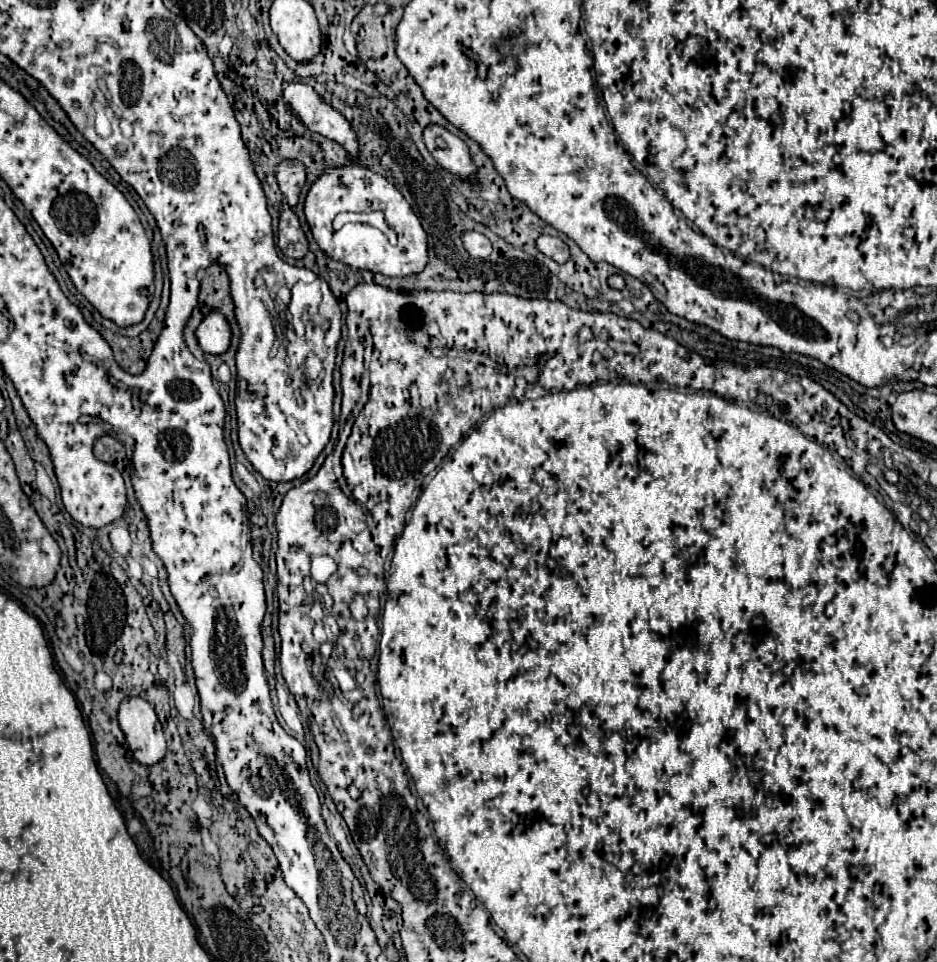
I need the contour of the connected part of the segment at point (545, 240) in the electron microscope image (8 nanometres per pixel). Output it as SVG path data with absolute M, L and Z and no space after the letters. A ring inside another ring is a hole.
M540 236L536 241L536 246L545 256L553 258L559 264L565 263L570 257L569 246L561 238Z

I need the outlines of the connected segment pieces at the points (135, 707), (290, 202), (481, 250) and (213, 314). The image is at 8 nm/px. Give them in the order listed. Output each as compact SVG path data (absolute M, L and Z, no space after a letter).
M139 696L123 698L119 704L117 720L137 762L151 766L163 760L165 736L157 714L147 700Z
M283 160L277 166L277 182L279 182L279 188L285 196L287 206L293 208L297 204L301 186L305 182L305 166L297 160Z
M473 230L467 236L463 236L463 244L473 258L487 258L491 254L491 242L481 232Z
M211 310L195 330L199 346L207 354L223 354L231 346L231 328L219 310Z

